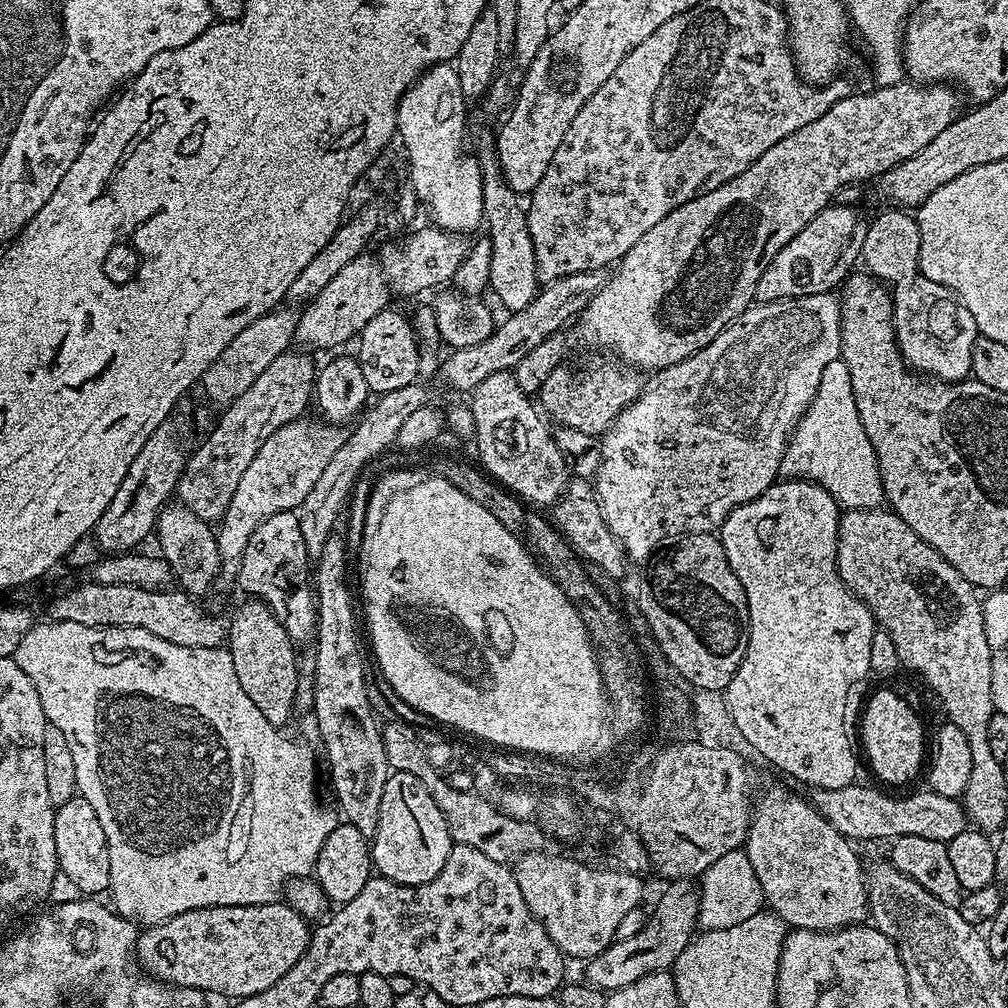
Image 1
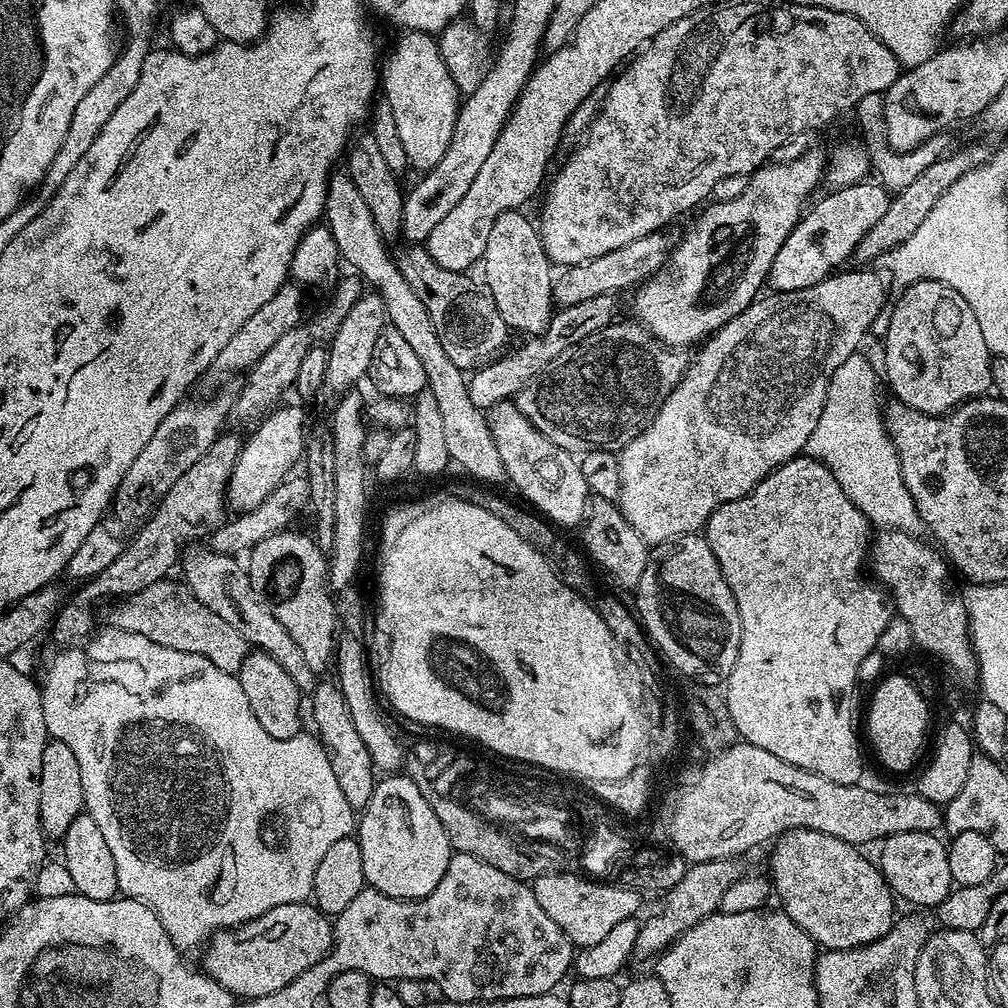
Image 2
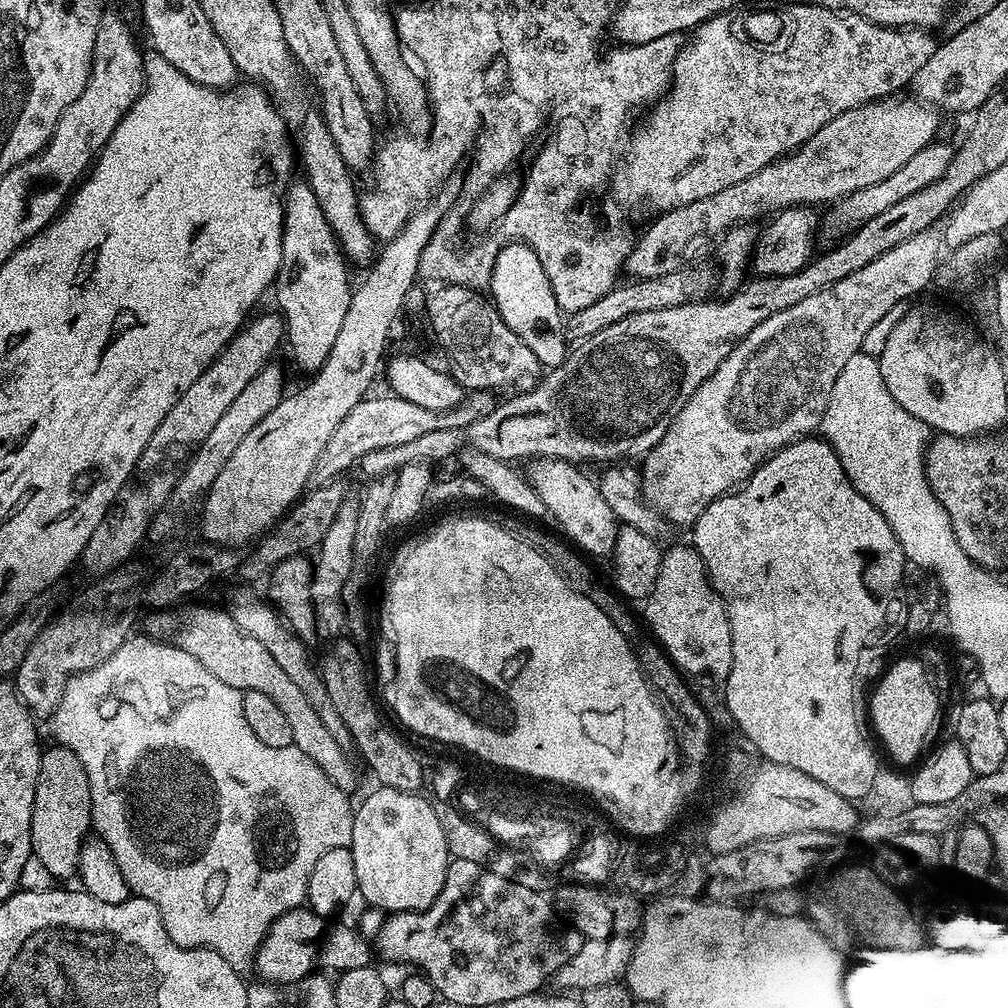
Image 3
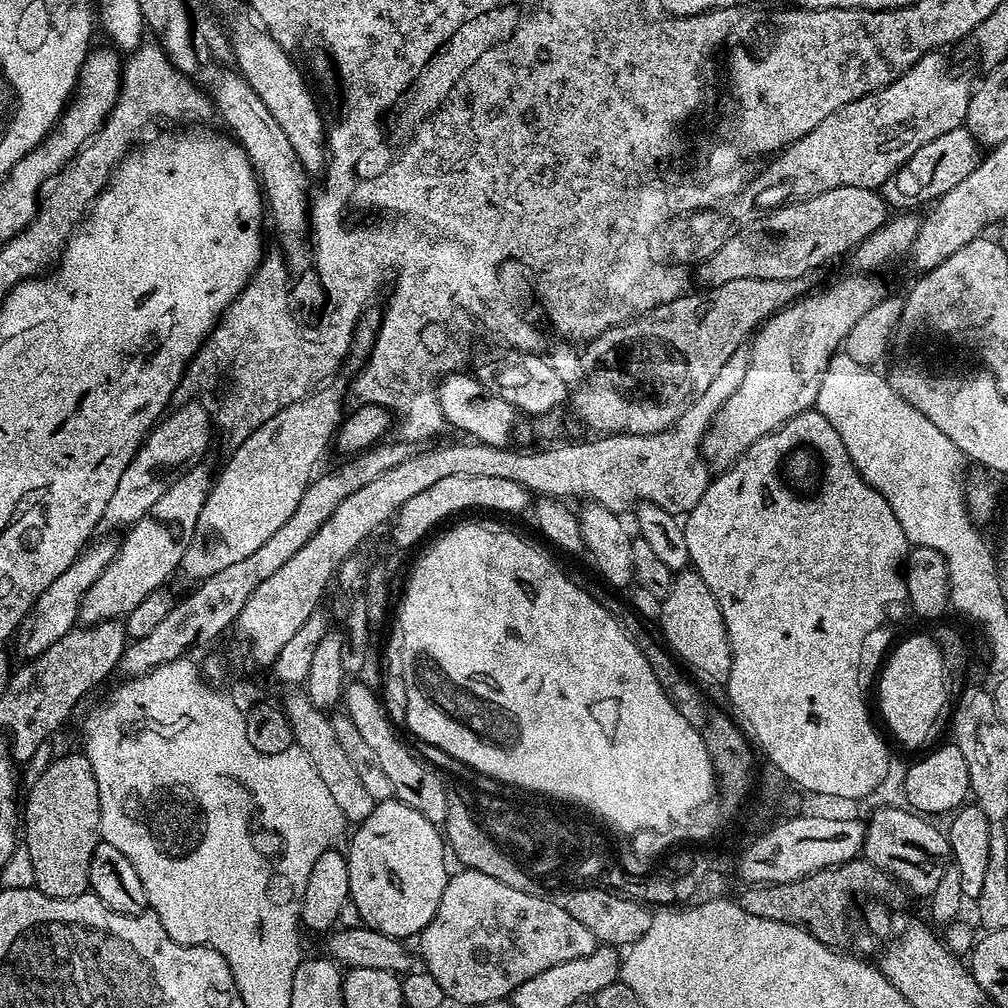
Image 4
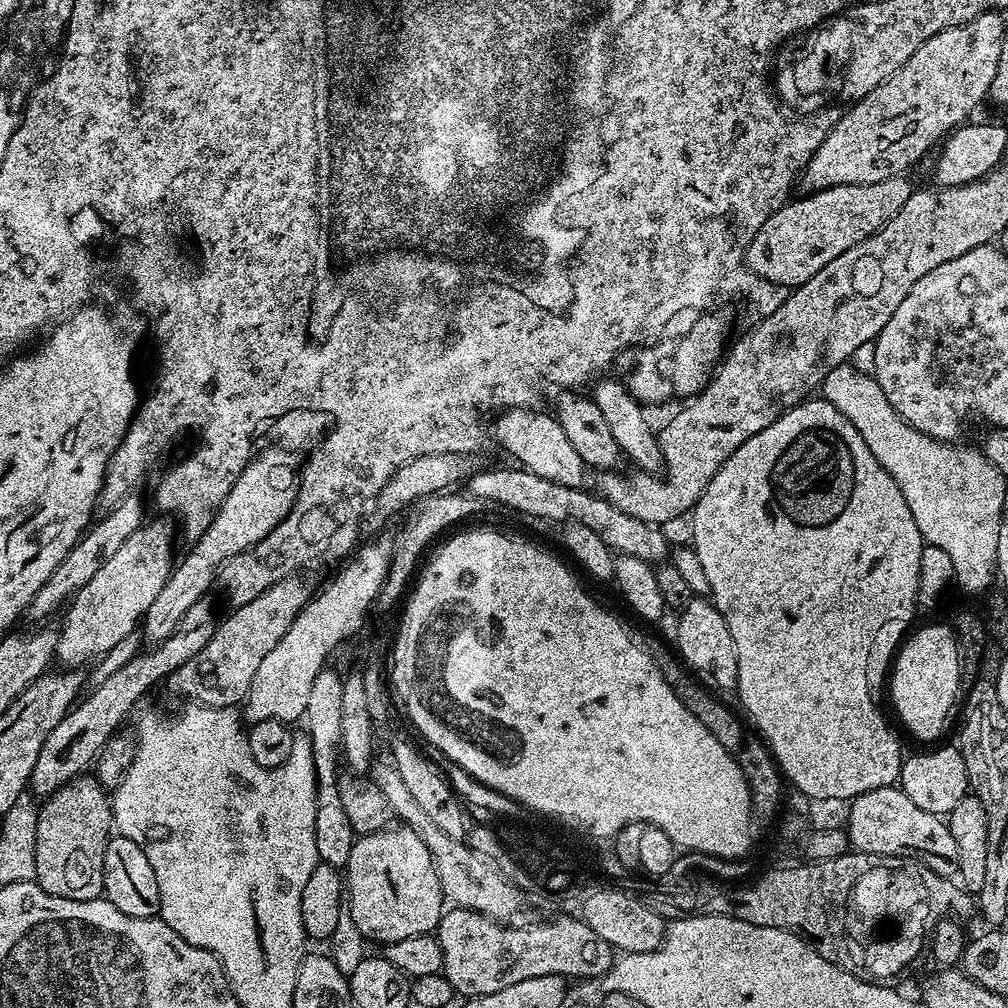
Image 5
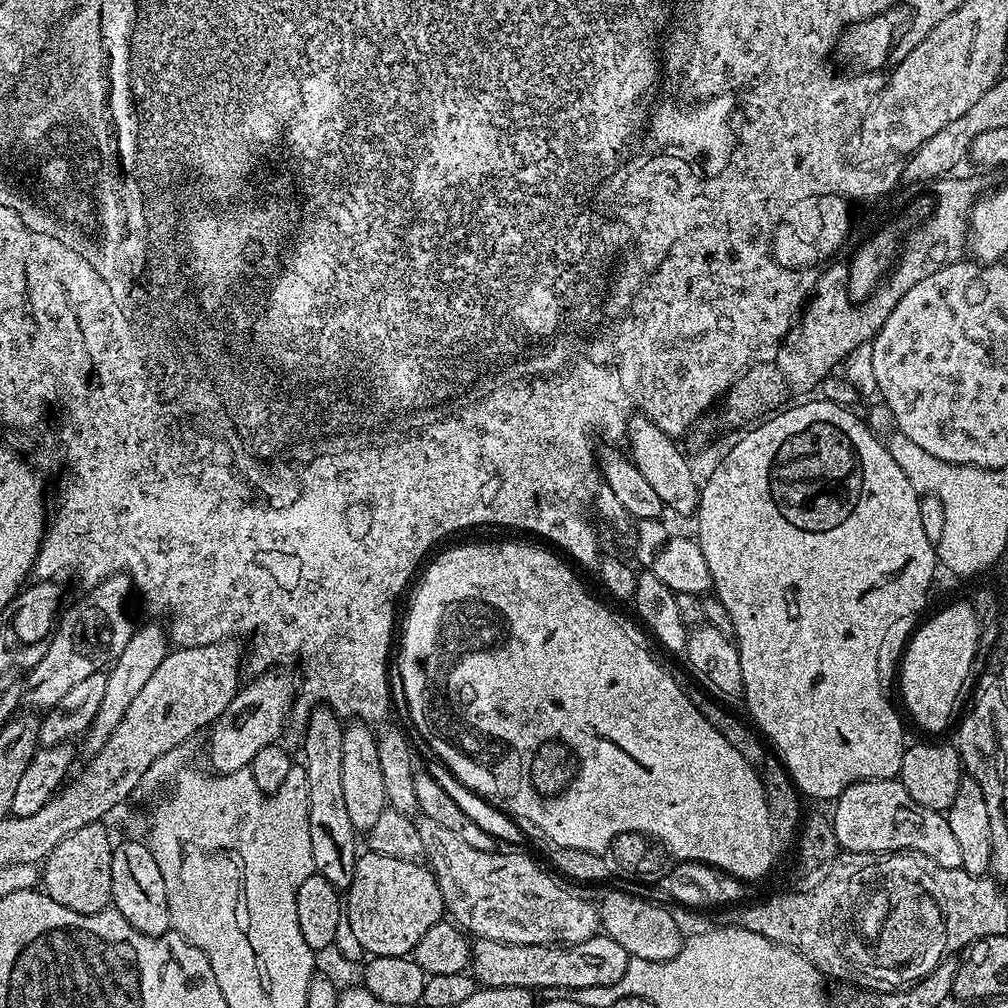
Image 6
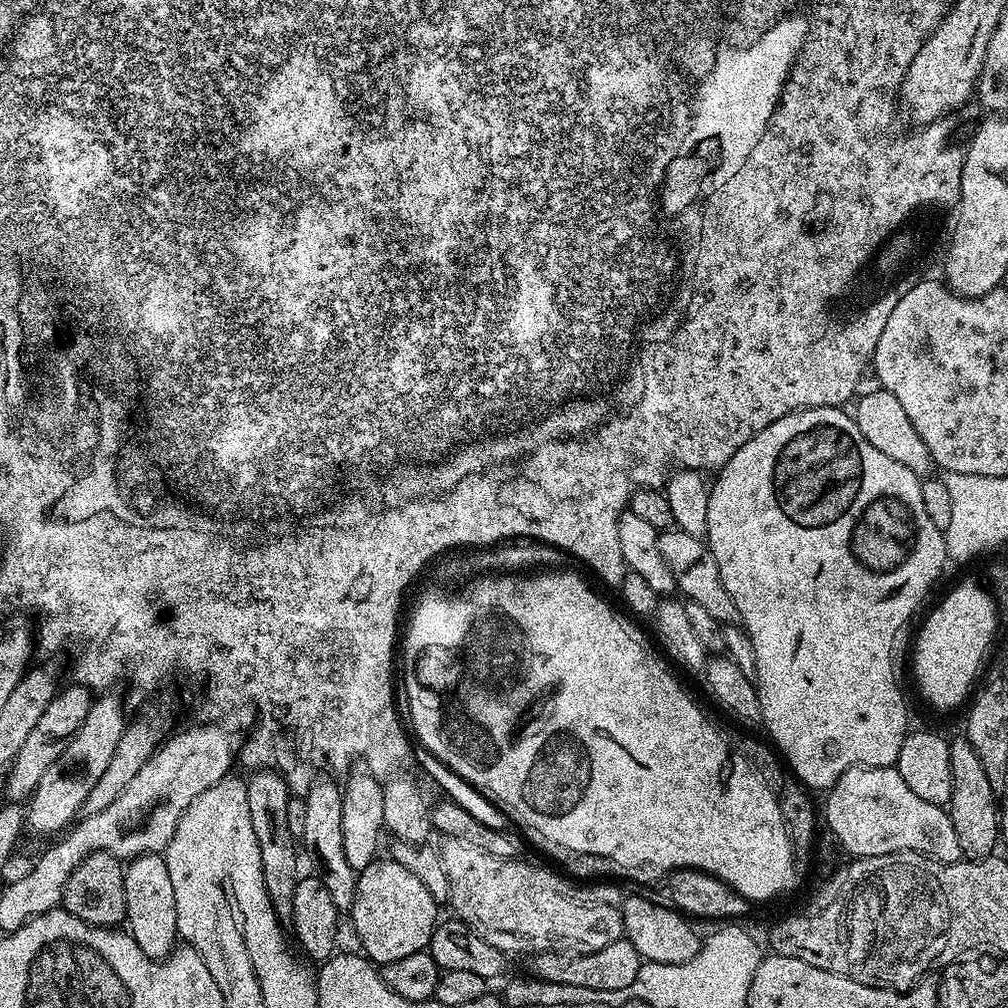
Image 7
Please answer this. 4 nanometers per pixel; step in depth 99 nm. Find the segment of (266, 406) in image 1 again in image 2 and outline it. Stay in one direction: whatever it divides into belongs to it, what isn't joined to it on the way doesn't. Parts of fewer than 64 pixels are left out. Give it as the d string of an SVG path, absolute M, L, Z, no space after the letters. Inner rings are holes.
M220 435L214 446L210 446L210 450L206 450L206 454L202 454L202 458L198 458L198 462L194 462L194 466L190 466L190 470L186 470L186 474L182 474L182 478L178 478L178 482L174 482L174 486L170 486L170 490L159 497L155 505L156 513L137 530L132 541L129 539L125 543L122 554L118 554L118 558L114 558L114 562L110 562L102 574L87 581L81 587L84 589L73 600L71 597L56 613L50 633L57 640L57 645L68 646L83 641L93 631L92 616L87 612L91 604L138 594L138 590L154 586L154 582L165 579L171 573L168 571L175 564L177 567L179 556L186 545L203 541L219 530L226 520L224 512L228 479L234 470L234 462L238 462L241 447L241 437Z

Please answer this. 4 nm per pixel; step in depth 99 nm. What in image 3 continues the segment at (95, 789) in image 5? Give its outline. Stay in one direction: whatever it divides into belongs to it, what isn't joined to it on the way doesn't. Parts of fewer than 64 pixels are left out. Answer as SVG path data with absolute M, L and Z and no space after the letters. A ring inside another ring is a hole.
M45 747L40 754L38 786L32 807L32 855L50 870L53 878L64 882L67 876L77 875L80 850L92 828L90 782L82 762L78 762L78 754L69 748L51 747Z

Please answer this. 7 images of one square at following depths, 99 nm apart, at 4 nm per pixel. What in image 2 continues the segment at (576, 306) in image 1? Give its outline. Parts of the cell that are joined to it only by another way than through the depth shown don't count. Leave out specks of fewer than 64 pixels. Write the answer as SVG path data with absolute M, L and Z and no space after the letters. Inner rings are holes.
M667 231L651 232L646 234L646 238L638 238L634 242L629 242L627 246L622 246L622 250L610 250L610 254L602 254L602 258L594 258L590 262L581 264L570 264L563 269L564 272L555 277L552 282L552 303L560 308L575 306L578 302L586 302L589 298L598 298L599 296L611 296L621 294L629 288L635 290L644 283L645 280L651 279L664 267L668 262L669 256L672 255L674 247L673 237L668 237Z

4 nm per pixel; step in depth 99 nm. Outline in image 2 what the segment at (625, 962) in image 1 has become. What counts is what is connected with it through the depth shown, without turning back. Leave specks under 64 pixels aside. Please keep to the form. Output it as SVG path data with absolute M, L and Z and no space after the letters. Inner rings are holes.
M733 858L689 866L686 874L682 874L682 882L675 884L669 892L663 893L664 905L661 906L660 912L654 913L648 921L645 919L641 923L634 951L635 959L651 961L659 957L660 953L668 949L690 926L702 922L702 918L717 911L721 907L726 890L734 886L734 882L742 875L740 863L739 859Z

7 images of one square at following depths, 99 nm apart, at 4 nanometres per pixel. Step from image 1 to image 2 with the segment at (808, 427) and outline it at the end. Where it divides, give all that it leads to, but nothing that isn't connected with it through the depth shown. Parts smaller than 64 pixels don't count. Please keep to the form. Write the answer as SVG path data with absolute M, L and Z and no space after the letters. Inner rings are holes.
M863 354L853 356L844 367L834 370L826 406L822 406L822 418L818 418L818 426L814 426L814 434L810 434L804 452L825 464L830 474L838 478L838 486L842 486L846 498L862 510L869 525L890 532L916 534L921 531L918 506L914 506L914 498L910 498L910 490L902 478L900 458L888 436L882 404L880 408L876 372Z

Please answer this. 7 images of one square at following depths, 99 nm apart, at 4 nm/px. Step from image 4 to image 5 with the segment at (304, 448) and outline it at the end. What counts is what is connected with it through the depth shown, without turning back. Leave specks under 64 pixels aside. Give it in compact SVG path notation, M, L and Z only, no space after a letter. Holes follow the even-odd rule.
M257 455L253 458L234 482L230 494L226 494L204 535L193 543L196 545L192 552L185 554L184 561L181 564L179 561L173 567L166 586L162 586L158 598L154 598L150 610L146 610L142 621L143 639L153 645L169 639L186 610L194 602L209 595L208 587L212 580L214 584L220 569L229 560L243 557L251 553L253 548L263 545L268 535L292 513L297 491L298 472L292 469L292 464L286 457Z

